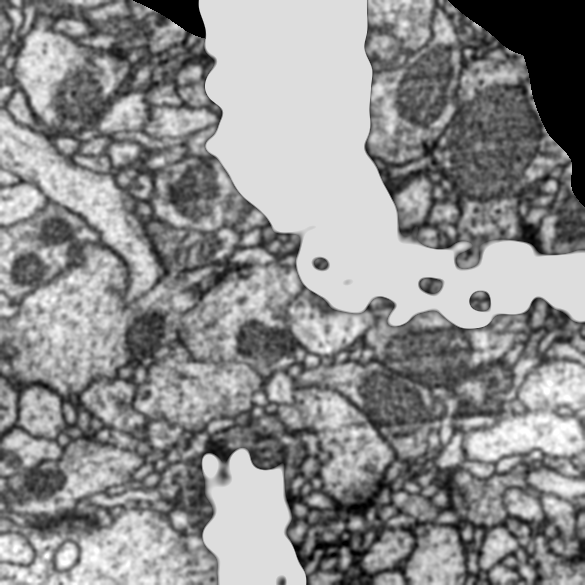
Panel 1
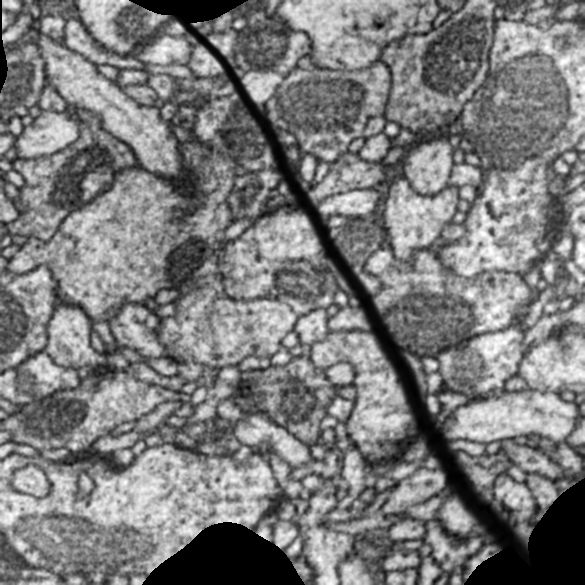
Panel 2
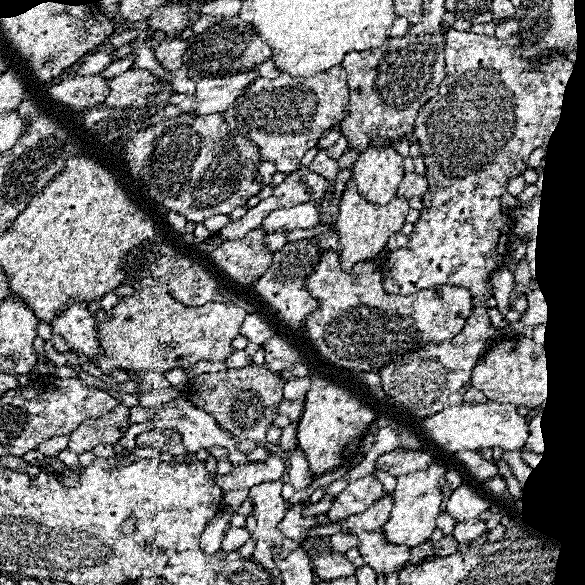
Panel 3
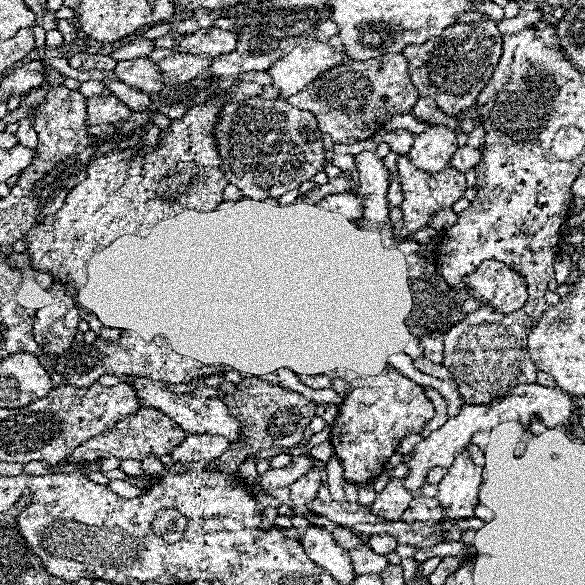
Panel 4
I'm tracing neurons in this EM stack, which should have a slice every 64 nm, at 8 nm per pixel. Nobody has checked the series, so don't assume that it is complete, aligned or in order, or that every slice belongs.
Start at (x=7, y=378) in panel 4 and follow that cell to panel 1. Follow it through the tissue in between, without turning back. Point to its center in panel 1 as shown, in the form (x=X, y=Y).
(x=16, y=451)

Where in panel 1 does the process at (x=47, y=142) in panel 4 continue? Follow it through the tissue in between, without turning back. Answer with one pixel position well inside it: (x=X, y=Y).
(x=19, y=259)

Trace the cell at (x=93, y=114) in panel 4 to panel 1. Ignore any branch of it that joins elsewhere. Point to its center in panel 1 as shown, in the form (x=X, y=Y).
(x=101, y=164)

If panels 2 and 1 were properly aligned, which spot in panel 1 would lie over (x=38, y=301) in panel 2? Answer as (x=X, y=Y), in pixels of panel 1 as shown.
(x=6, y=375)

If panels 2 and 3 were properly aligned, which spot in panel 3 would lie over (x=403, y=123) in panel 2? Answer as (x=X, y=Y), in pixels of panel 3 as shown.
(x=356, y=132)

